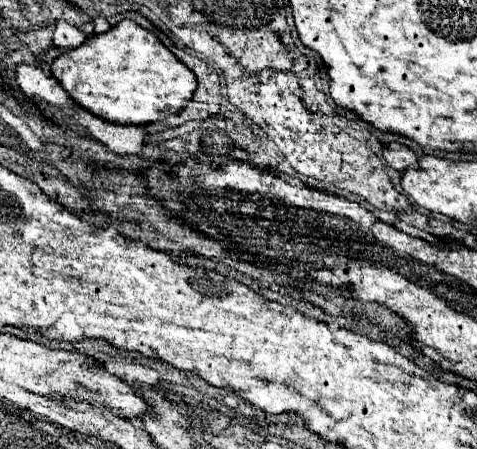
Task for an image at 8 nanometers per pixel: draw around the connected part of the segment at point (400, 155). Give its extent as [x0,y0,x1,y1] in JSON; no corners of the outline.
[382,143,420,171]

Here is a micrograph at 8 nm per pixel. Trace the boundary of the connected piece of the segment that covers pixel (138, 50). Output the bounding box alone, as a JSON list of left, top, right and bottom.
[52,19,198,125]

